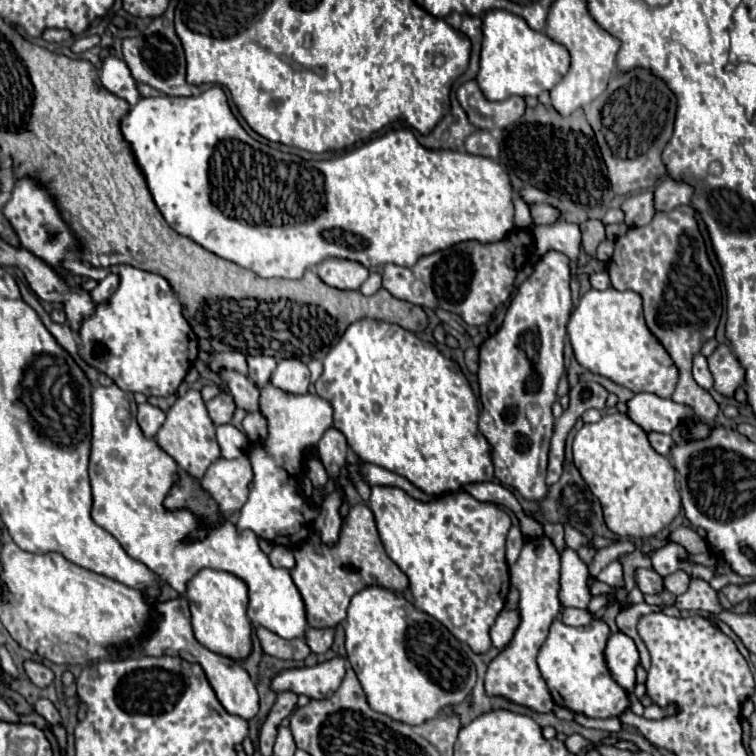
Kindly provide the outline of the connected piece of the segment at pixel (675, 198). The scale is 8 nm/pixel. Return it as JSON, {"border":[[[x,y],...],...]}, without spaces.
{"border":[[[666,178],[656,190],[654,190],[654,202],[656,202],[656,210],[672,210],[676,206],[682,204],[690,204],[692,196],[694,196],[694,186],[690,186],[688,182],[682,180],[674,180],[674,178]]]}

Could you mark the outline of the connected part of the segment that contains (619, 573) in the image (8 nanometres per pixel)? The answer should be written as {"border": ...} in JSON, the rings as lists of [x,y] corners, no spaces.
{"border":[[[613,561],[608,564],[597,576],[597,579],[610,586],[622,587],[623,581],[623,569],[619,562]]]}

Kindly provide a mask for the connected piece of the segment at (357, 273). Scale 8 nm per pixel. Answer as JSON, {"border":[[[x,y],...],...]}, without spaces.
{"border":[[[326,258],[314,270],[328,286],[340,290],[358,290],[368,278],[368,268],[346,258]]]}

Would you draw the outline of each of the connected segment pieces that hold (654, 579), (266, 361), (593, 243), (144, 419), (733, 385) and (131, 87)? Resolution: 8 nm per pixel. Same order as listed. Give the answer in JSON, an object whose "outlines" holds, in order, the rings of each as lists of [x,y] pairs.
{"outlines":[[[[636,568],[634,580],[636,580],[636,586],[640,588],[642,594],[656,594],[658,590],[662,590],[662,576],[658,576],[654,570]]],[[[248,356],[248,374],[250,378],[258,384],[258,386],[264,386],[270,376],[272,376],[272,370],[276,368],[276,358],[270,358],[270,356]]],[[[586,220],[580,224],[582,230],[582,246],[586,252],[594,254],[598,244],[606,238],[606,226],[602,220]]],[[[148,402],[138,406],[138,424],[140,424],[146,438],[156,436],[156,432],[164,424],[164,418],[166,418],[166,414],[160,408],[156,408],[156,406],[148,404]]],[[[720,344],[708,356],[708,366],[714,376],[714,388],[726,398],[734,396],[734,390],[744,382],[744,370],[734,358],[732,350],[726,344]]],[[[108,56],[104,60],[100,80],[102,80],[102,86],[106,90],[110,90],[112,94],[116,94],[118,98],[124,98],[130,106],[134,106],[140,100],[138,84],[132,78],[130,68],[126,66],[124,60],[120,60],[116,56]]]]}

